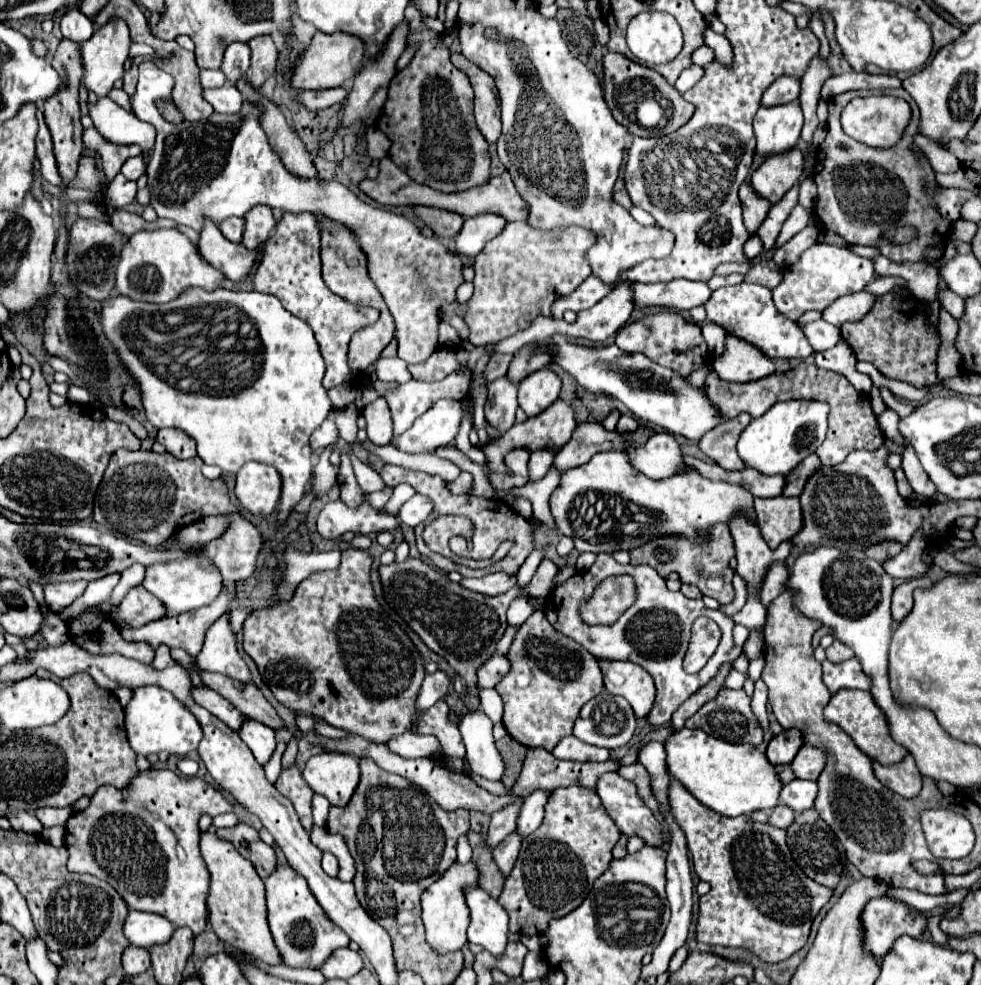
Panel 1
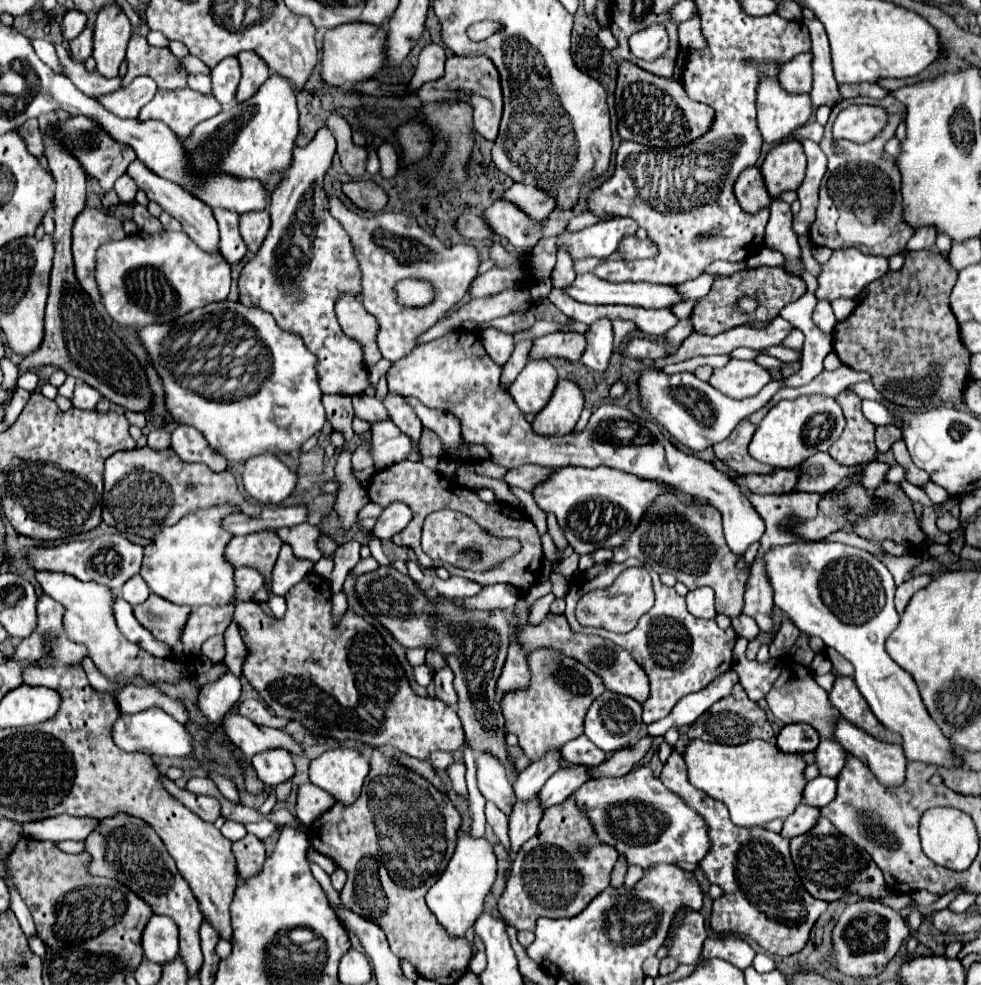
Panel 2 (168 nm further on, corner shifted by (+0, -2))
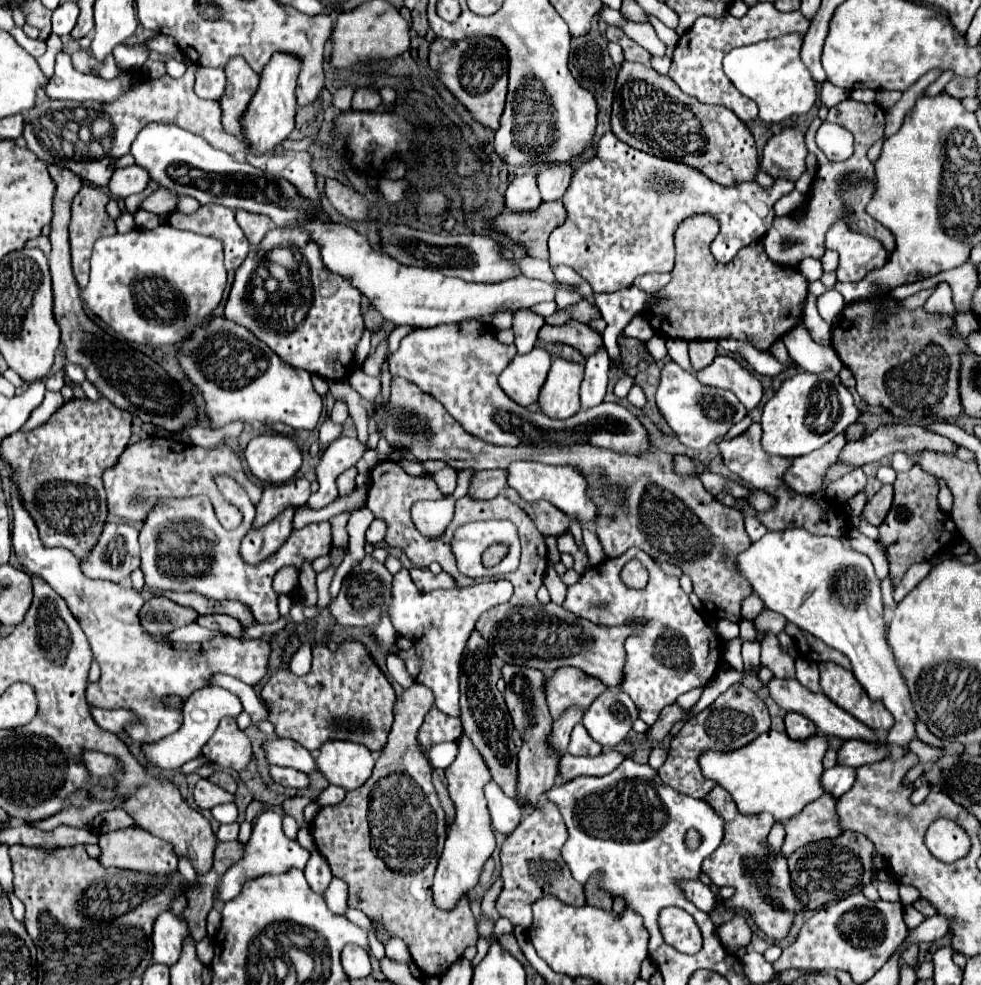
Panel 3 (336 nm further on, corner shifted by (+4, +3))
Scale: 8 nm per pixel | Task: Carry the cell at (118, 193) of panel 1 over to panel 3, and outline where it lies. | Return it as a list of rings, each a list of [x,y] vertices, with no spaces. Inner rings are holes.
[[[128,165],[124,169],[116,169],[110,177],[110,183],[108,183],[108,189],[114,197],[120,197],[120,199],[126,199],[128,195],[134,195],[134,193],[140,193],[146,189],[146,185],[150,183],[150,175],[148,171],[144,171],[144,167],[140,165]]]

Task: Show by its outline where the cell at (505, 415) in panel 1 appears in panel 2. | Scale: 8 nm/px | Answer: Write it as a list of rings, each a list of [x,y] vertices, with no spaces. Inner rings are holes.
[[[526,340],[526,342],[520,342],[516,348],[514,348],[514,354],[510,356],[510,360],[504,364],[502,368],[502,376],[500,376],[500,388],[506,392],[512,384],[512,380],[516,380],[516,376],[520,374],[520,370],[524,368],[524,364],[528,362],[528,350],[532,346],[532,340]]]

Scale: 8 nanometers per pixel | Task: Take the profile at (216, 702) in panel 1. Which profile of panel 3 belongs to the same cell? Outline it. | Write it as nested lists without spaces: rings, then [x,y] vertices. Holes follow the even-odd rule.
[[[276,737],[264,745],[264,751],[266,751],[266,757],[272,765],[292,767],[292,769],[302,771],[306,775],[318,769],[312,753],[308,749],[300,747],[300,743],[296,743],[292,739],[278,739]]]

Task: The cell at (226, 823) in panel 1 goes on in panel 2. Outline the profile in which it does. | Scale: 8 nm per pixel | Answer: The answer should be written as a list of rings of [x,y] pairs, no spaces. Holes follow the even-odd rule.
[[[226,822],[226,824],[222,826],[222,834],[224,834],[228,840],[236,842],[236,840],[240,840],[240,838],[246,836],[246,828],[244,828],[244,824],[238,824],[238,822]]]

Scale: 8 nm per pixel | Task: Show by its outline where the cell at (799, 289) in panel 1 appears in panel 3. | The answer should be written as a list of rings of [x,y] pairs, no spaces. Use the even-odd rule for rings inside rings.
[[[844,205],[844,219],[838,219],[826,235],[826,247],[838,251],[840,255],[840,265],[836,271],[838,281],[860,281],[868,271],[882,267],[888,259],[888,253],[878,239],[854,233],[848,227],[846,217],[852,213],[852,207]]]

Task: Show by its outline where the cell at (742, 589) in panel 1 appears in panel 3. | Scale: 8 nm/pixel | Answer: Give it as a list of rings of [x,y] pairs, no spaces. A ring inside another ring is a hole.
[[[755,517],[745,518],[744,525],[752,542],[761,539],[768,531],[767,528],[764,527],[764,525],[762,525],[762,523],[760,523]]]

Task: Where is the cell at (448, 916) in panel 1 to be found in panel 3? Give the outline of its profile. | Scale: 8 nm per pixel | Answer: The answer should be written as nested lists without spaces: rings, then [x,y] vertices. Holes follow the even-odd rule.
[[[460,735],[458,755],[452,761],[452,765],[446,767],[444,775],[446,775],[450,799],[456,809],[456,817],[448,829],[446,845],[438,859],[438,869],[436,869],[432,891],[434,891],[434,905],[448,911],[448,909],[454,909],[460,897],[466,895],[478,883],[482,865],[492,855],[496,847],[496,839],[494,839],[492,823],[490,823],[490,815],[488,815],[488,807],[484,799],[484,785],[490,783],[492,777],[482,755],[476,751],[476,747],[466,735]]]

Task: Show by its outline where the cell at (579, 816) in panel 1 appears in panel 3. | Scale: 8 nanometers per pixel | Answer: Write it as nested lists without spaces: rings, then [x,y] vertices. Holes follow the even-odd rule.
[[[550,801],[538,805],[536,811],[526,813],[516,831],[506,837],[500,849],[504,889],[496,901],[496,909],[502,917],[510,919],[512,925],[528,929],[532,923],[532,903],[544,895],[556,895],[560,901],[574,907],[584,905],[584,887],[572,879],[560,855],[564,839],[568,839],[566,825],[560,817],[560,811]]]

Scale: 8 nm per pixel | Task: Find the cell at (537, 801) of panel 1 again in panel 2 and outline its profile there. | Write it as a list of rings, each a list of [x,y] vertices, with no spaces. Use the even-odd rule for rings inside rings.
[[[562,768],[556,774],[550,776],[550,780],[544,784],[544,788],[538,792],[540,808],[548,810],[554,804],[564,802],[570,794],[574,794],[584,782],[588,782],[588,774],[584,768]]]

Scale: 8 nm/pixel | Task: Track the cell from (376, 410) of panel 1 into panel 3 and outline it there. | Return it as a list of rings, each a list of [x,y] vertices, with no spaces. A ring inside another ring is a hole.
[[[356,467],[344,471],[340,477],[338,477],[338,491],[340,495],[348,495],[352,489],[354,489],[354,477],[356,477]]]

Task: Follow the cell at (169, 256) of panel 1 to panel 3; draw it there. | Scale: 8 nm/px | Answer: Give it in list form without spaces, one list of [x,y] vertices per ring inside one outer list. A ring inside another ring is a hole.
[[[158,225],[156,229],[134,229],[124,235],[116,233],[94,243],[90,281],[86,289],[80,291],[80,297],[96,317],[126,341],[148,345],[152,349],[176,345],[188,339],[188,335],[192,335],[192,331],[204,323],[222,301],[226,287],[226,269],[222,259],[224,247],[218,239],[180,231],[168,225]]]

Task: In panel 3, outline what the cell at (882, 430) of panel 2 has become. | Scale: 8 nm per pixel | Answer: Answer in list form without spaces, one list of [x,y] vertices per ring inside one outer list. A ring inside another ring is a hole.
[[[882,425],[878,427],[872,435],[860,439],[860,441],[850,441],[846,443],[846,447],[842,449],[842,455],[840,455],[840,461],[842,463],[848,463],[850,467],[862,467],[866,463],[872,463],[872,461],[880,461],[882,457],[890,455],[890,453],[896,453],[896,451],[902,451],[902,453],[916,453],[916,451],[922,451],[922,449],[930,449],[930,451],[938,451],[938,453],[952,453],[956,451],[956,443],[950,441],[948,437],[944,435],[938,435],[934,431],[928,431],[920,425]]]

